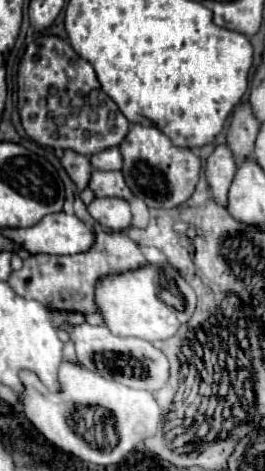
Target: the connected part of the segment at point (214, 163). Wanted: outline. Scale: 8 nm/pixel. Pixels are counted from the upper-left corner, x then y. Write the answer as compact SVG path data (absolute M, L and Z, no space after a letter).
M217 145L215 151L209 155L205 165L205 177L213 191L213 197L219 205L227 205L227 189L233 181L237 167L235 157L227 145Z

